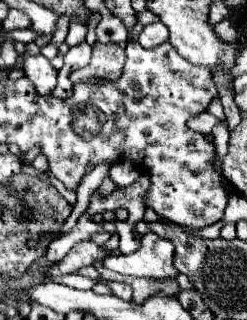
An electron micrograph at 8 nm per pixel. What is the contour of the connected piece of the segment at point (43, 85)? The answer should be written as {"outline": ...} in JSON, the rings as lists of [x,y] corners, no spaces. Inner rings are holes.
{"outline":[[[25,54],[23,70],[25,70],[25,76],[35,84],[39,94],[51,94],[53,92],[57,72],[55,72],[55,68],[49,64],[49,60],[45,56]]]}

